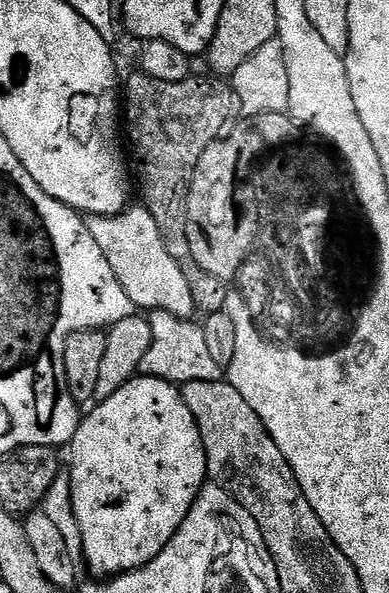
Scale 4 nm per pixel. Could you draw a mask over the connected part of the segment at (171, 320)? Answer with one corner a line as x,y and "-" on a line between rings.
152,311
149,318
153,341
139,366
140,376
151,375
176,385
189,381
220,381
224,378
225,368
213,361
208,342
205,341
204,328
198,322
195,324
191,319
182,319
168,311

